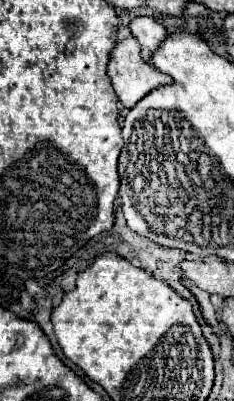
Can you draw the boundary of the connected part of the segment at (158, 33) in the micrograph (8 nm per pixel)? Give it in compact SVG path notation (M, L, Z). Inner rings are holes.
M139 16L139 18L133 18L131 24L129 24L129 30L133 34L133 38L139 42L141 46L141 58L145 62L151 62L151 54L153 54L153 48L157 44L161 44L161 40L167 36L167 30L163 24L159 24L159 20L155 18L145 18L145 16Z

